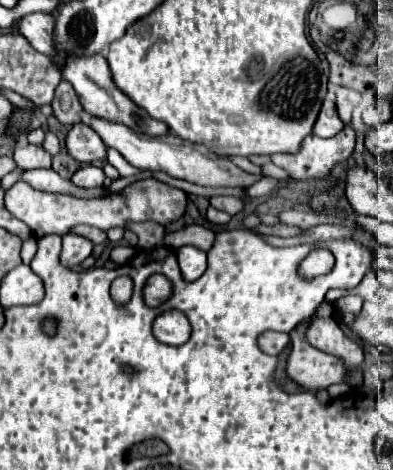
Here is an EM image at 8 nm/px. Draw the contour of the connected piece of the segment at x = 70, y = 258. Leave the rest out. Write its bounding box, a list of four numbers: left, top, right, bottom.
[60,232,94,268]

